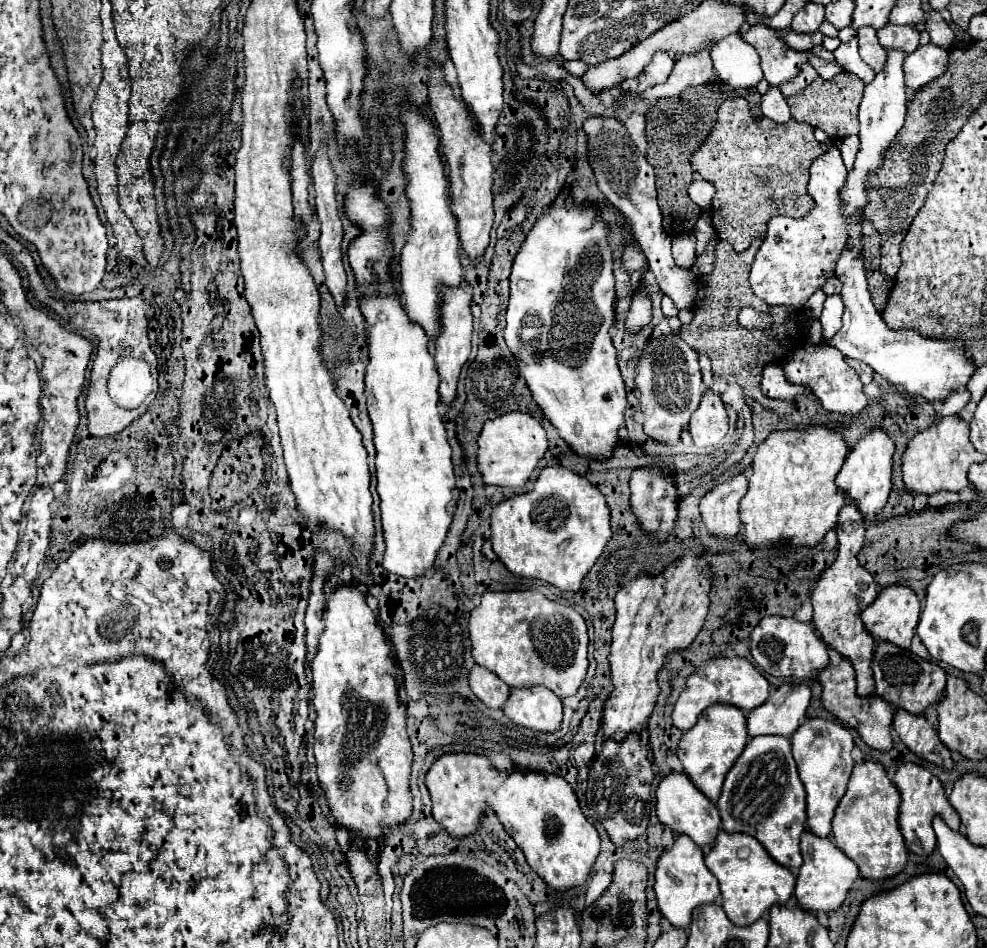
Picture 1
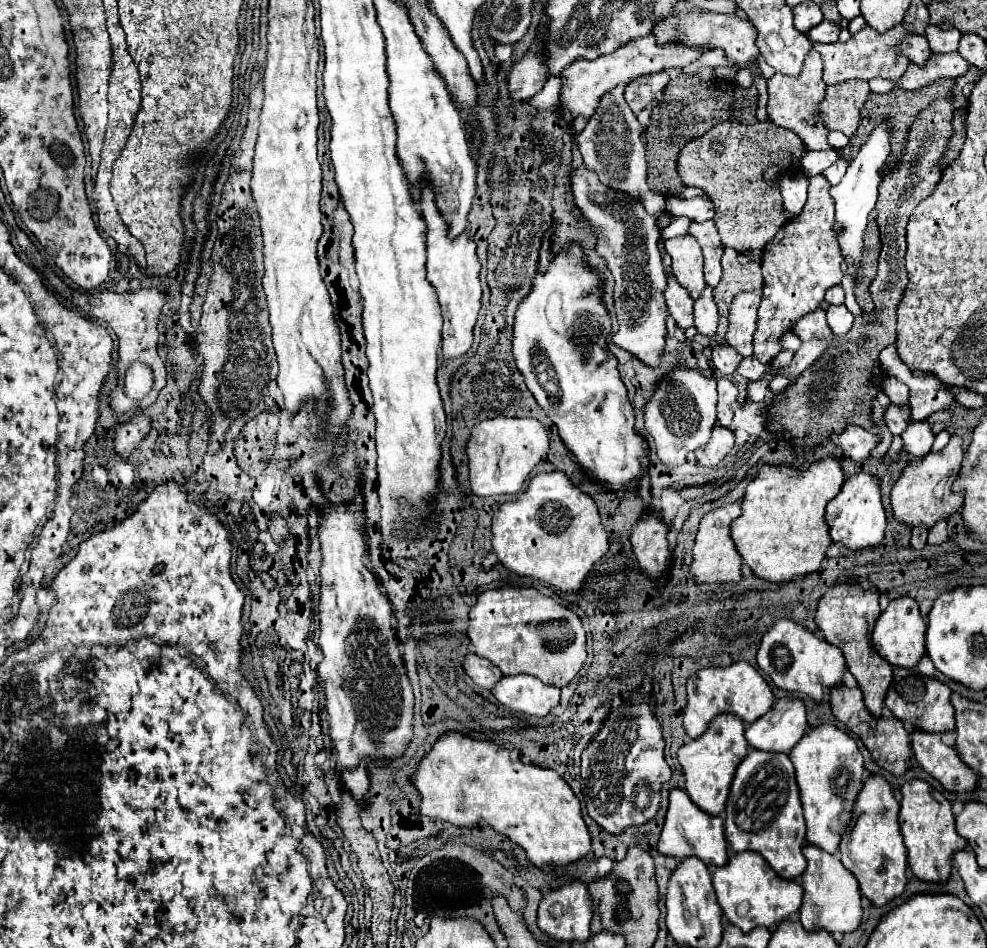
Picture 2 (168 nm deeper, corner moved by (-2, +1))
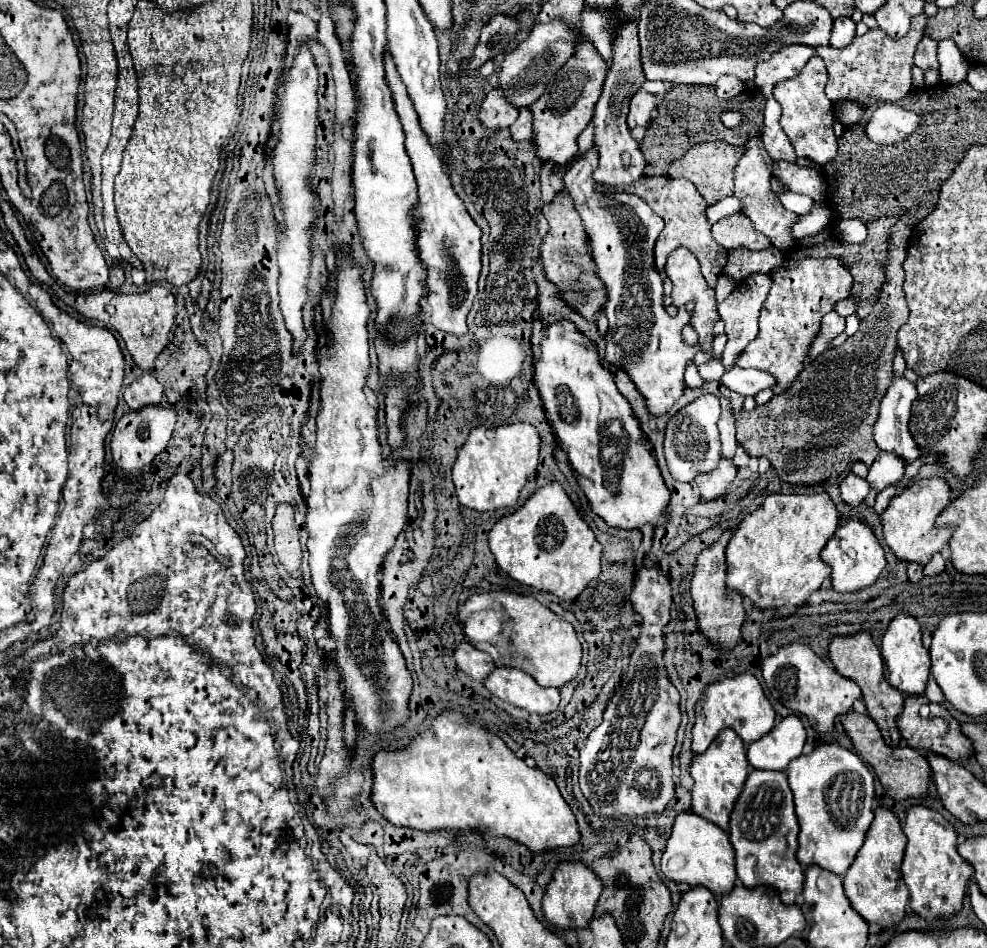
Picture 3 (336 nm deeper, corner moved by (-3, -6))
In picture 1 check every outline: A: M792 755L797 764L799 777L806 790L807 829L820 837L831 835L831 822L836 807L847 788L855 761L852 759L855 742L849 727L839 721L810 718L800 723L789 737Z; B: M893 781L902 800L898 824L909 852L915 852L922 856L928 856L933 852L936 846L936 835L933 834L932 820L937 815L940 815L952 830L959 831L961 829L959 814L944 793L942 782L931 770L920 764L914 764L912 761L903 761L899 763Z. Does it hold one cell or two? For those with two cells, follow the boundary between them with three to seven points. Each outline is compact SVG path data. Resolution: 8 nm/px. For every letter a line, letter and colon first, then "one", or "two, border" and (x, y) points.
A: one
B: one

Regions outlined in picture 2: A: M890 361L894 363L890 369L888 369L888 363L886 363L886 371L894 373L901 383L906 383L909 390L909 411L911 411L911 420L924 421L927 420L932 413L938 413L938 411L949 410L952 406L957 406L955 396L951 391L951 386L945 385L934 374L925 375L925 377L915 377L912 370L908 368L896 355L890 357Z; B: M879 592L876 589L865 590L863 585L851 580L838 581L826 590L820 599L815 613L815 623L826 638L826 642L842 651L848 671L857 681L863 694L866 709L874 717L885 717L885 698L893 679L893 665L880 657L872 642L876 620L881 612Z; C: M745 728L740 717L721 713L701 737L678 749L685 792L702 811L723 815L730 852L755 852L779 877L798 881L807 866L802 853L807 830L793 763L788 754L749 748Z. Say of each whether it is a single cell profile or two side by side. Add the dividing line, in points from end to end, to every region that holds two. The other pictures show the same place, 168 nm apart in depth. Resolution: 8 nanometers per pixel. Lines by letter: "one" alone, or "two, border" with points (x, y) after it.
A: one
B: one
C: two, border (749, 748), (735, 768), (726, 797), (723, 815)

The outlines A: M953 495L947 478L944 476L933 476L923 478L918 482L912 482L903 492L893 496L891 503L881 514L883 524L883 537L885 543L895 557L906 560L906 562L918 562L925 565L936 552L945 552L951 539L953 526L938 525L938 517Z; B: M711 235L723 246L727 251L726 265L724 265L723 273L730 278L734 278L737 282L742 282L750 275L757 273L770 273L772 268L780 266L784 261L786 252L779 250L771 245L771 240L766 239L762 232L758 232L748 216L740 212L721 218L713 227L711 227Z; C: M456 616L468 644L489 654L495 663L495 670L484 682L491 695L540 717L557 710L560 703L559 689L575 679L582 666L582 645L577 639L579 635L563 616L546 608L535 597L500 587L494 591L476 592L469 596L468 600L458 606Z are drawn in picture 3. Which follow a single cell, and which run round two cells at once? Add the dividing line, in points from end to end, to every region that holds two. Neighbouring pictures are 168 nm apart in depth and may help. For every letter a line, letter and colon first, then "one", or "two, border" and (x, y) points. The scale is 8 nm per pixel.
A: one
B: two, border (771, 246), (760, 250), (738, 246), (727, 252)
C: two, border (495, 667), (517, 667), (525, 671), (540, 685), (554, 686), (558, 689)

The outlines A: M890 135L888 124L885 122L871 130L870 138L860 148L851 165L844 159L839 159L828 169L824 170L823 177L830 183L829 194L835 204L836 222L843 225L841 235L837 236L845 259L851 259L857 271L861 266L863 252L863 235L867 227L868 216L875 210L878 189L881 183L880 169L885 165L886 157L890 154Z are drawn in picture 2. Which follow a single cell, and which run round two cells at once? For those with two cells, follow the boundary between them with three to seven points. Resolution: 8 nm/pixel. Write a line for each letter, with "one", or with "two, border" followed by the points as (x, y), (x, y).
A: two, border (849, 165), (841, 179), (835, 185), (830, 186)

